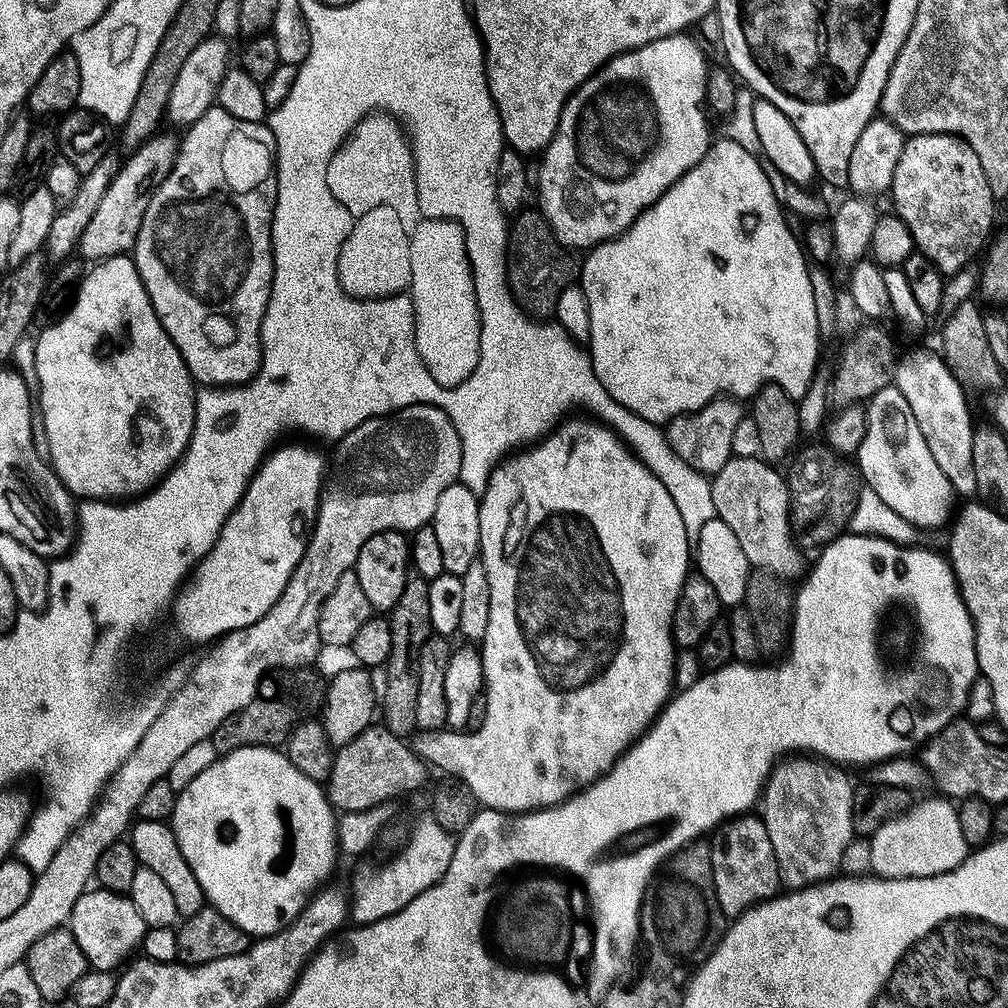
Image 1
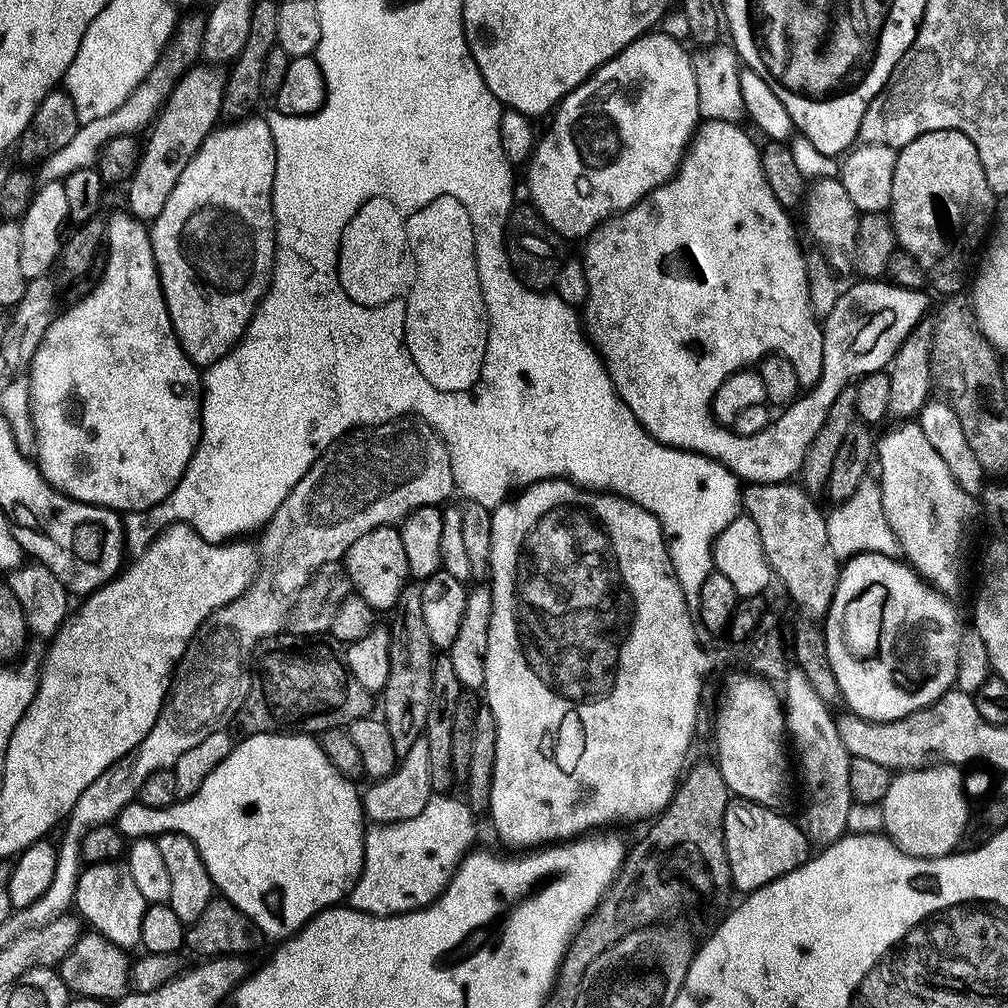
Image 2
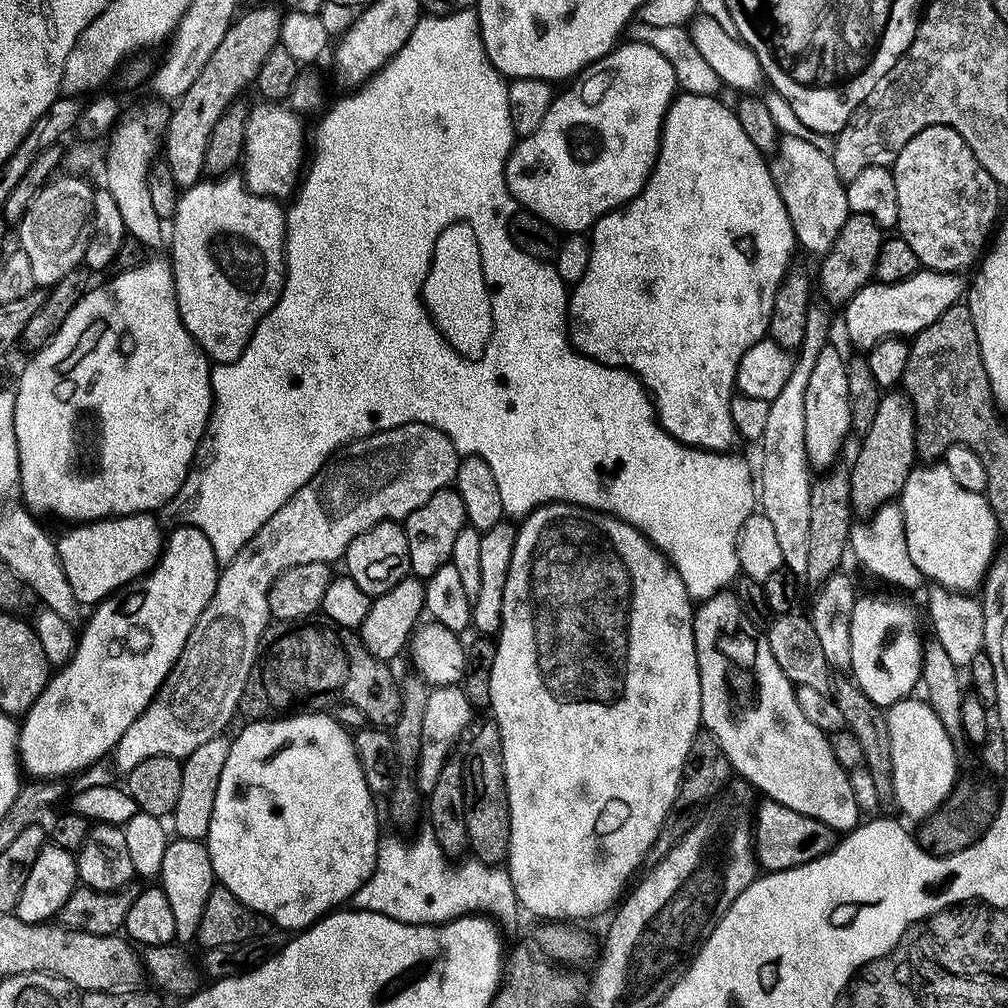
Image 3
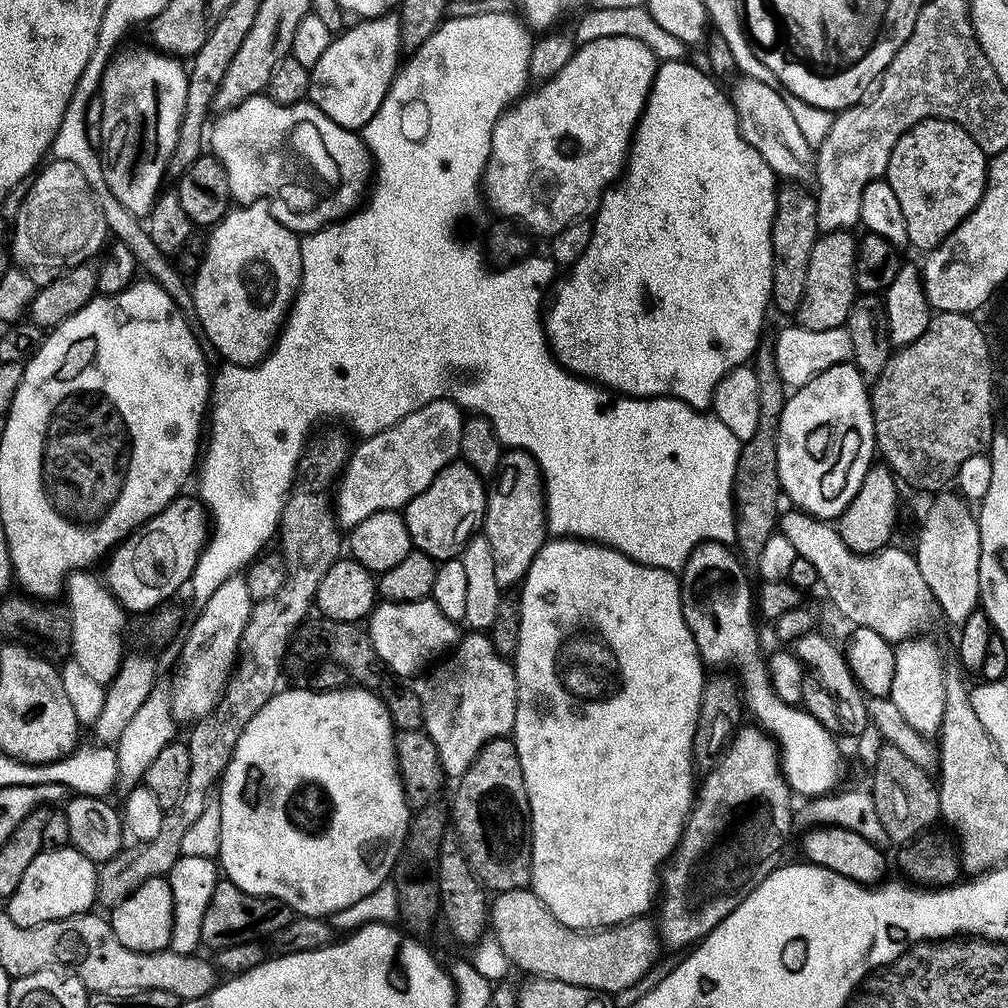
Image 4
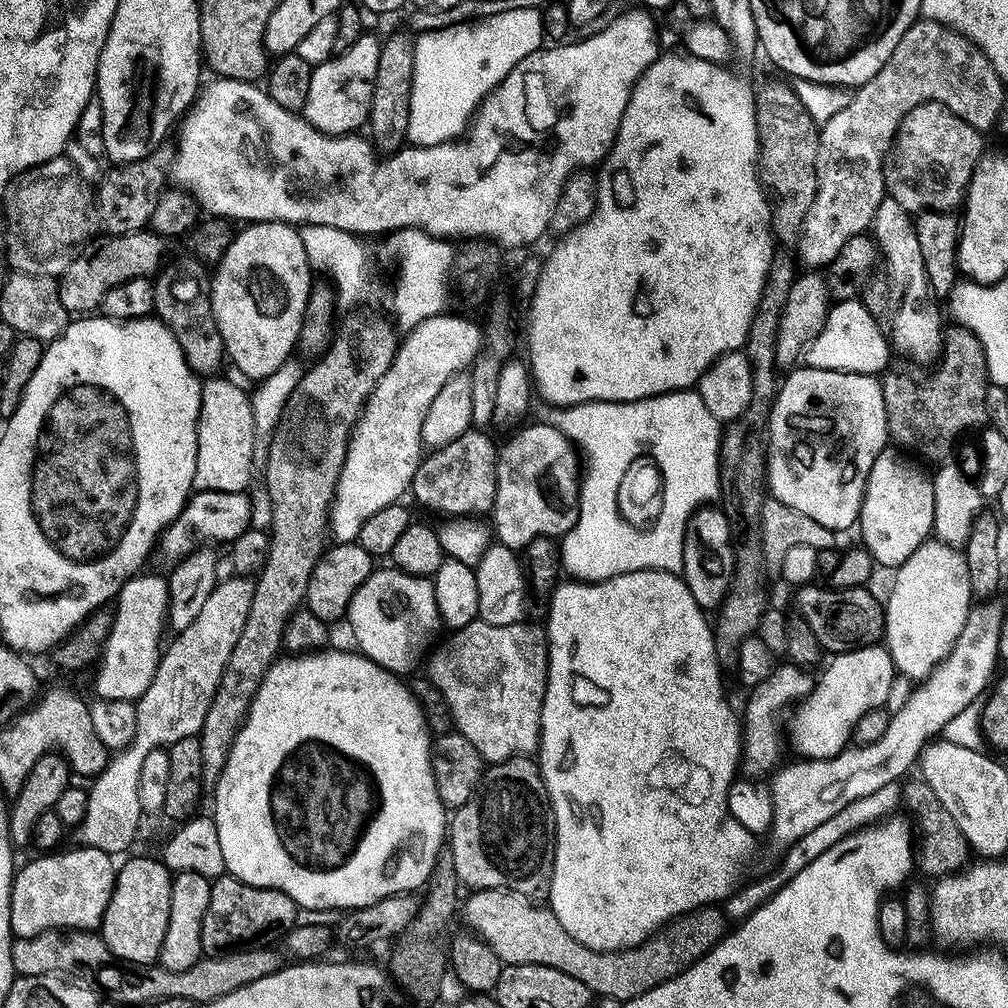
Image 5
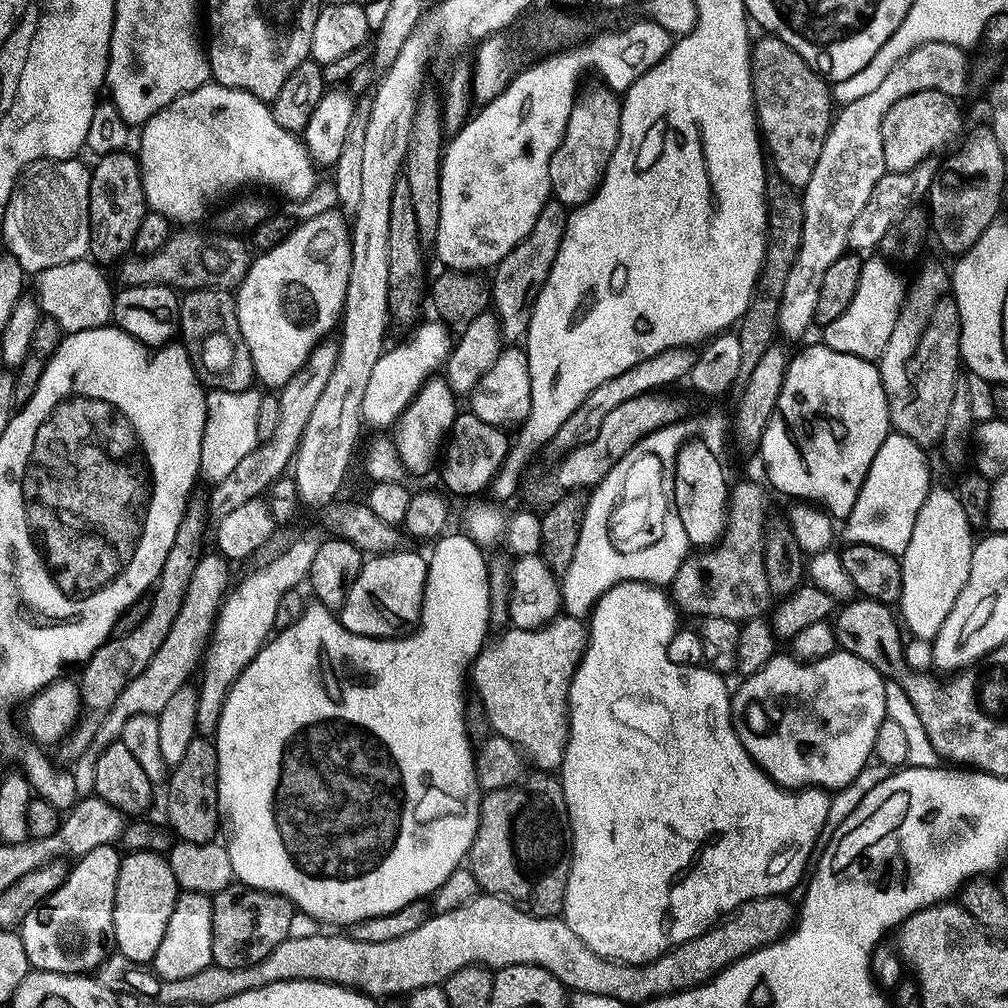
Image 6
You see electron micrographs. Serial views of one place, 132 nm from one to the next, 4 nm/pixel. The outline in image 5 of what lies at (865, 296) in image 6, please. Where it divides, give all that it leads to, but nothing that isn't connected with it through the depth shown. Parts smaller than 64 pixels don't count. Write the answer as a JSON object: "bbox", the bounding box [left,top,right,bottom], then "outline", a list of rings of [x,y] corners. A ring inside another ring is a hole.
{"bbox":[802,299,890,377],"outline":[[[863,299],[841,300],[828,310],[826,326],[818,338],[808,345],[802,360],[818,370],[853,372],[863,376],[879,377],[889,367],[890,340],[880,321],[864,306]]]}

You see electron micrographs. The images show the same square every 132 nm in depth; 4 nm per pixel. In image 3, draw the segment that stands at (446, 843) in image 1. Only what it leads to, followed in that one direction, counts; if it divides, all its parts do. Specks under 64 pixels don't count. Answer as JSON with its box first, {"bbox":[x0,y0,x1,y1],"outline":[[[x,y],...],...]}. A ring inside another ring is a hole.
{"bbox":[353,831,522,933],"outline":[[[423,831],[412,842],[388,837],[381,841],[375,870],[353,897],[353,907],[359,911],[386,914],[403,924],[444,924],[462,916],[482,913],[492,917],[505,933],[514,931],[522,909],[507,867],[487,864],[475,858],[461,861],[462,864],[456,867],[449,855],[438,846],[432,832]]]}

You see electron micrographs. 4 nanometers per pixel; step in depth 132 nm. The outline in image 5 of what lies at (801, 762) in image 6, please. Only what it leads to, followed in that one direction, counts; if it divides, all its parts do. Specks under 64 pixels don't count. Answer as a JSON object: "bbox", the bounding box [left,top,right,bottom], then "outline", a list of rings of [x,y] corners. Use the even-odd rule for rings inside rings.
{"bbox":[786,643,897,760],"outline":[[[879,643],[866,644],[854,649],[852,652],[842,652],[831,657],[828,665],[823,665],[824,673],[818,676],[813,683],[812,693],[805,696],[803,700],[795,705],[791,713],[792,721],[786,724],[786,740],[792,743],[792,748],[800,758],[809,760],[825,760],[831,756],[837,756],[849,747],[854,736],[856,724],[865,714],[875,708],[884,708],[887,702],[887,694],[890,689],[890,682],[897,674],[892,656],[888,653],[887,647]]]}

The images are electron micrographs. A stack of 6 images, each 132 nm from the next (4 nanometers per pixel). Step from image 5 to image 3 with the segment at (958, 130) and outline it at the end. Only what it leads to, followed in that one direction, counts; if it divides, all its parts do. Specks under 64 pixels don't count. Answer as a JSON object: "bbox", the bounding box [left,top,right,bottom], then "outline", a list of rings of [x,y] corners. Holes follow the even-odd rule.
{"bbox":[890,124,1001,273],"outline":[[[931,124],[922,129],[898,154],[898,158],[890,165],[894,178],[894,190],[898,190],[898,218],[896,228],[898,235],[910,242],[910,250],[918,254],[921,265],[933,272],[963,273],[981,259],[986,248],[984,235],[993,231],[998,220],[1000,208],[1001,185],[990,178],[990,174],[974,158],[974,150],[966,146],[962,134],[946,124]]]}

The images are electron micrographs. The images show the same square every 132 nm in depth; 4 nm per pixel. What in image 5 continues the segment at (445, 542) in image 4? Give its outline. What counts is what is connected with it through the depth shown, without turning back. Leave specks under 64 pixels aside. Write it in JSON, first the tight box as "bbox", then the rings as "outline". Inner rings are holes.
{"bbox":[411,430,498,518],"outline":[[[469,430],[452,442],[446,442],[446,446],[431,449],[421,459],[413,476],[411,495],[425,500],[432,508],[448,512],[444,514],[455,514],[460,518],[480,518],[491,513],[496,493],[498,448],[495,443],[492,445],[488,434],[484,430]]]}

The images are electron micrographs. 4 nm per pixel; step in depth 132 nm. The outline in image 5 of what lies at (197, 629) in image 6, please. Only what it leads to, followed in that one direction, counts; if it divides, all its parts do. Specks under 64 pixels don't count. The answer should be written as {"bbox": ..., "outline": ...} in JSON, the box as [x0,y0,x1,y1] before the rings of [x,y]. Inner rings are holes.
{"bbox":[95,575,168,700],"outline":[[[163,575],[143,576],[125,580],[114,601],[113,628],[104,640],[96,672],[95,695],[101,700],[139,700],[160,665],[160,627],[165,627],[168,615],[168,586]]]}

